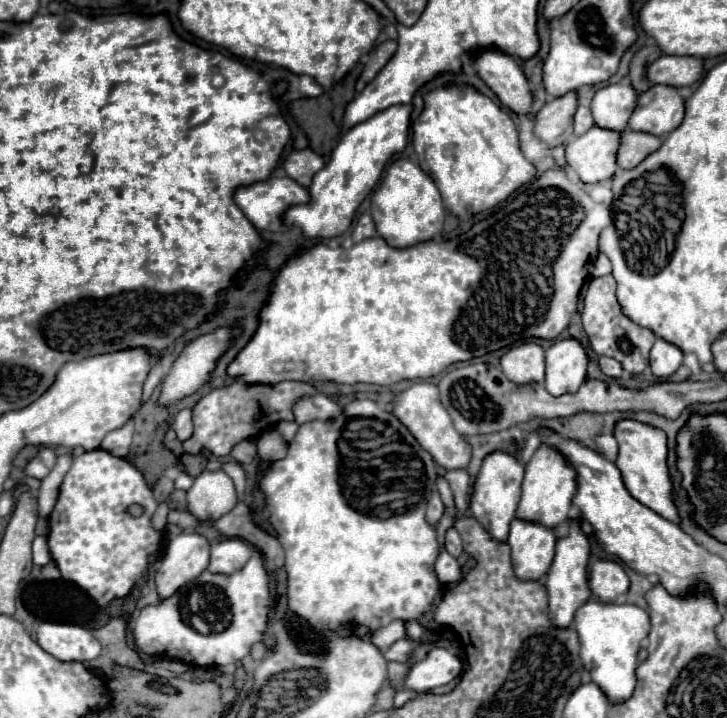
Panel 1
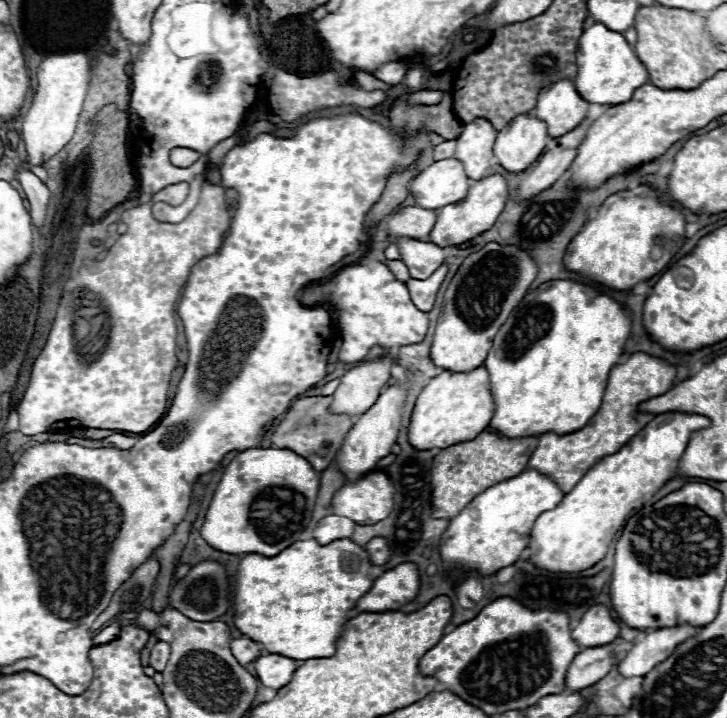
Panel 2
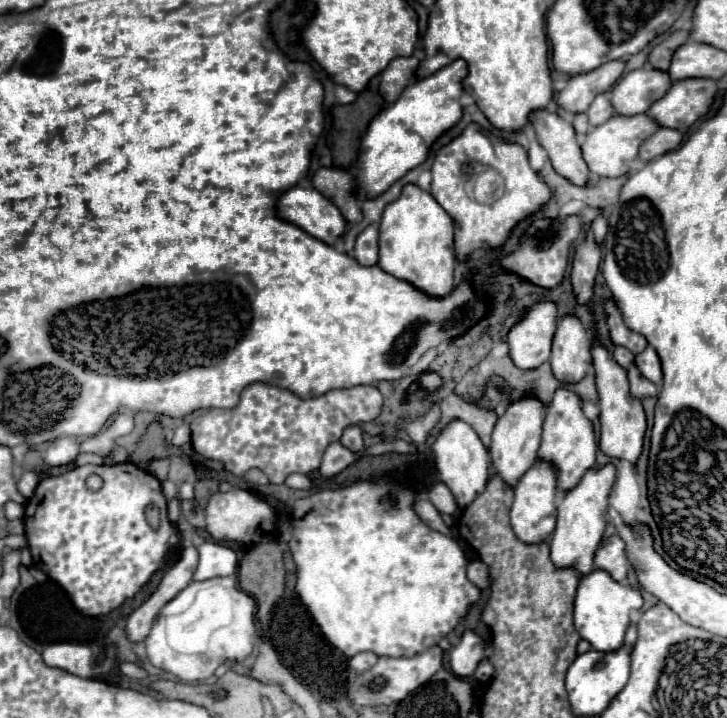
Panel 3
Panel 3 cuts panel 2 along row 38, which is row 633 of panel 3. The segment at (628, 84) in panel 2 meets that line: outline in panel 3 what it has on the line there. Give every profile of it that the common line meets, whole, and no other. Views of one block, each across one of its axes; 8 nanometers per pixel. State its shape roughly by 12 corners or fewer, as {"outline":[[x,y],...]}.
{"outline":[[604,570],[580,578],[574,626],[616,652],[642,596]]}

